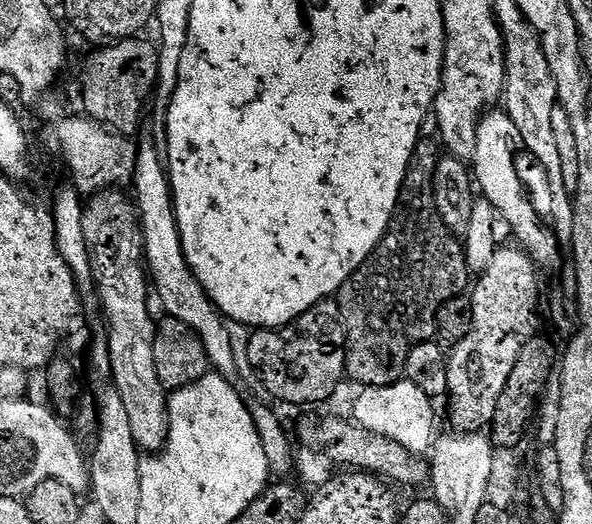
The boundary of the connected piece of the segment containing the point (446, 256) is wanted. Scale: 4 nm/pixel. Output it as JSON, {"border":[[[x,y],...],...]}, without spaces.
{"border":[[[419,138],[414,146],[410,168],[406,171],[398,194],[398,204],[384,237],[374,252],[350,274],[348,281],[344,281],[336,296],[342,321],[346,325],[346,375],[349,382],[351,379],[352,382],[359,383],[357,386],[362,389],[387,387],[403,382],[408,353],[412,353],[416,345],[435,338],[434,322],[440,308],[448,300],[459,298],[472,283],[472,272],[466,263],[463,240],[451,233],[448,225],[444,225],[434,204],[432,184],[440,158],[440,143],[437,138],[426,138]]]}

